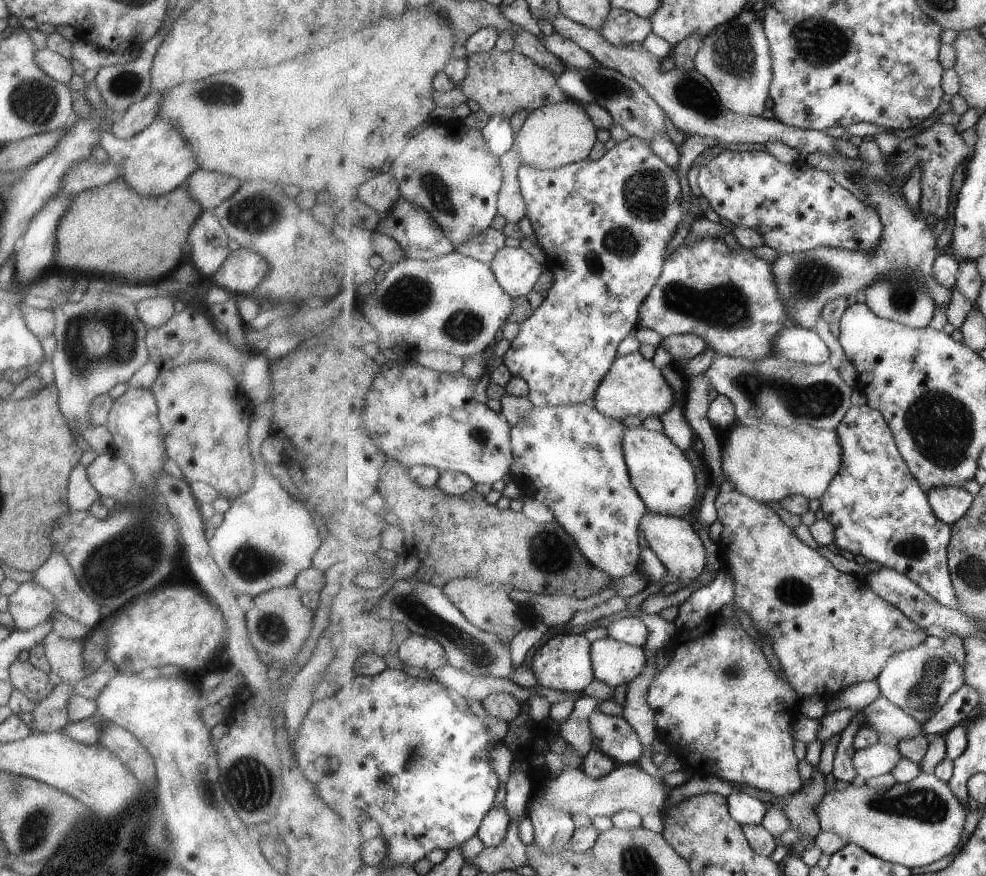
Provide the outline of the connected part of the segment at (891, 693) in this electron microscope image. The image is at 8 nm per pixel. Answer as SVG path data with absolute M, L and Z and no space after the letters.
M923 644L889 659L886 669L876 679L882 690L882 696L900 706L909 716L916 718L920 723L926 723L947 704L951 696L967 684L964 666L945 647L929 649Z

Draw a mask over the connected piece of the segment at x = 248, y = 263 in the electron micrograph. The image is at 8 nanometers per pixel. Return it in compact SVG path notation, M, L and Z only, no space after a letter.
M238 248L230 251L212 274L213 282L231 294L249 294L268 273L269 265L256 252Z

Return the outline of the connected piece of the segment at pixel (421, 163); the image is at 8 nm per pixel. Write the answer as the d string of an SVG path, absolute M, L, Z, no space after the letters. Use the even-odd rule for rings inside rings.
M449 119L448 121L433 122L426 129L423 129L418 135L412 136L412 132L405 132L401 134L393 144L391 148L387 150L387 160L381 164L381 166L371 166L367 164L367 156L365 156L365 150L363 150L363 142L361 142L361 170L379 170L379 173L385 168L391 170L391 172L398 178L403 199L410 200L411 202L417 203L420 207L423 207L429 214L443 227L443 230L450 237L451 242L454 245L459 243L470 243L474 236L482 235L483 231L489 230L494 223L495 217L498 216L498 198L499 191L502 190L504 181L504 172L499 162L499 157L494 155L494 152L488 147L487 141L485 140L483 131L469 128L464 120L461 119Z

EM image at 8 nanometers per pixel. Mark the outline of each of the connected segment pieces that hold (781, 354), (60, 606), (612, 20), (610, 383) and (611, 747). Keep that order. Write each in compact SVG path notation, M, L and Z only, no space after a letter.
M799 326L785 327L782 334L774 340L773 357L786 358L790 361L818 365L829 360L829 348L813 329Z
M53 551L36 571L31 582L43 587L54 598L54 608L90 630L102 624L99 605L89 598L76 581L65 557Z
M612 8L598 30L606 42L623 49L632 42L641 43L653 30L653 23L634 12Z
M641 352L618 355L611 370L600 382L594 394L594 406L604 415L617 420L625 420L629 416L639 416L646 421L649 417L661 418L676 405L674 388L665 378L664 372L653 364L653 360L647 360Z
M594 710L588 717L589 730L594 736L591 749L599 749L601 752L608 754L614 758L619 765L637 764L639 758L643 756L643 742L639 743L639 734L635 732L635 728L631 728L631 724L624 720L623 717L614 717L606 715L599 710Z

